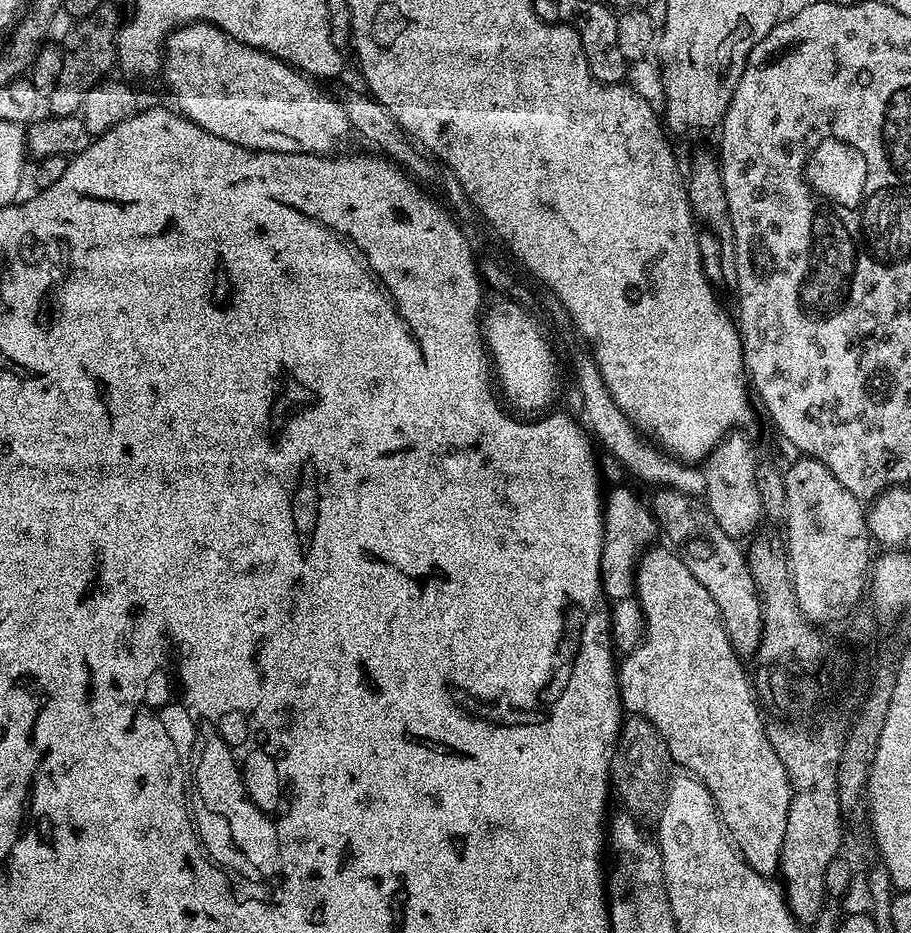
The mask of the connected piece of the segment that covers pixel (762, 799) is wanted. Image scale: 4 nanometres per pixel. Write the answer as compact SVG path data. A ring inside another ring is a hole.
M649 547L636 566L634 596L644 612L644 641L619 661L620 703L627 711L629 708L629 713L649 720L665 740L673 761L710 790L720 819L747 864L758 874L775 877L790 811L791 784L787 772L770 746L766 720L760 717L760 708L744 669L745 661L731 645L714 599L675 551L656 547Z

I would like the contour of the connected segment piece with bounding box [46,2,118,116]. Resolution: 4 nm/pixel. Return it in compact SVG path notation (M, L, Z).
M101 3L100 7L90 15L77 19L76 24L68 32L68 37L62 40L64 49L64 65L62 74L58 74L55 88L46 96L46 108L53 116L74 116L84 107L86 94L95 84L100 83L109 75L108 72L117 63L116 59L116 33L118 19L116 12L108 5Z

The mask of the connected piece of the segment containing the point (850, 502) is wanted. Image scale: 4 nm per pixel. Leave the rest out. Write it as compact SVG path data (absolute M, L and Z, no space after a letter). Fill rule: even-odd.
M799 457L798 462L794 463L787 471L783 473L784 477L784 489L786 490L786 498L788 499L784 503L784 511L786 513L786 521L788 520L788 550L786 549L786 559L788 561L788 569L791 572L791 581L793 584L793 590L797 596L798 606L801 608L805 619L815 622L820 626L827 626L831 620L840 620L856 603L860 600L860 595L865 595L866 581L870 576L870 565L874 560L874 551L872 552L872 546L874 547L874 540L869 535L868 531L868 517L866 515L865 505L854 496L850 494L850 491L846 490L845 486L842 486L841 482L838 482L838 478L834 478L834 474L830 473L830 470L818 462L817 459L812 457Z

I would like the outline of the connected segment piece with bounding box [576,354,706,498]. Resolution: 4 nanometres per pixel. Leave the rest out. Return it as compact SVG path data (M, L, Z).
M584 354L584 357L577 362L576 384L580 387L580 404L584 407L585 417L583 416L583 419L590 429L591 435L595 437L599 445L601 442L608 450L606 452L616 459L627 473L632 474L633 472L638 479L646 480L652 484L651 486L672 488L682 494L699 498L704 496L706 478L704 477L703 467L681 462L676 457L661 450L655 443L645 439L636 425L629 420L627 414L618 406L618 402L614 402L614 398L610 394L610 390L591 355Z

